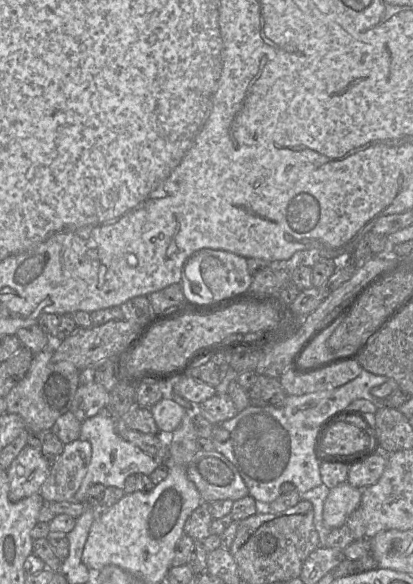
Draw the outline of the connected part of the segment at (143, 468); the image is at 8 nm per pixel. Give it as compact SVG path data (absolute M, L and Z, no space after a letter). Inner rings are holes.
M100 412L82 422L80 439L90 442L92 455L87 473L73 497L74 502L86 503L86 492L94 484L113 486L123 490L125 479L129 475L142 473L149 476L159 466L159 462L153 457L119 436L117 421L106 412Z

